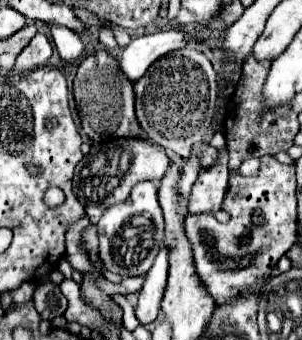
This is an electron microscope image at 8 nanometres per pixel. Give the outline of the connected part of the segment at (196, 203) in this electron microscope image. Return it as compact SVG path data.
M227 147L219 149L219 159L209 169L201 169L189 197L189 213L215 213L217 220L227 222L229 215L221 209L227 191Z

